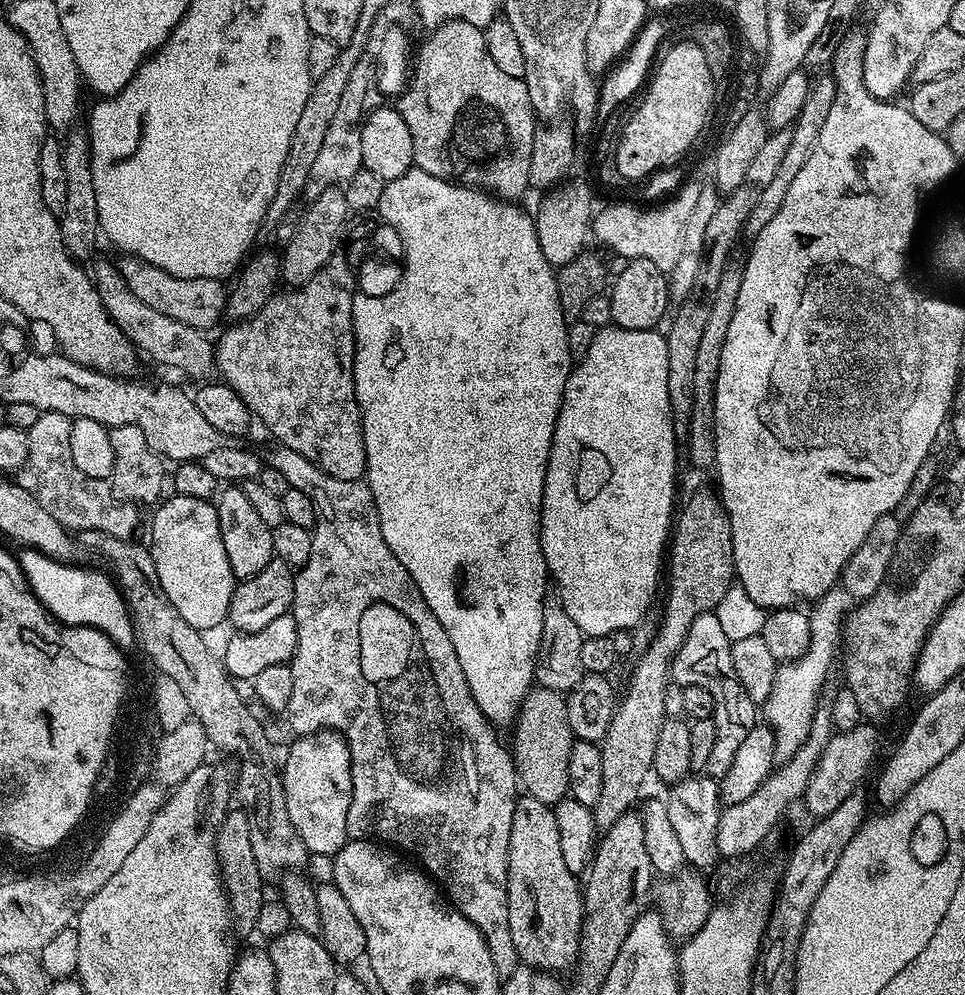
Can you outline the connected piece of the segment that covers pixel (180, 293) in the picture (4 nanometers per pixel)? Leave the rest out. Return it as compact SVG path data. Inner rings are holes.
M128 254L123 257L124 261L119 261L118 267L126 286L146 306L174 318L178 322L186 322L186 326L194 326L201 330L209 330L226 316L228 307L229 289L224 280L214 278L178 278L154 266L147 264L144 260L139 260L136 256Z

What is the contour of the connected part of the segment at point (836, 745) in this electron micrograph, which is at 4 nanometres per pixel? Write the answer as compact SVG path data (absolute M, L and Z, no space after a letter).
M861 722L850 732L836 732L830 742L822 750L822 758L818 758L818 766L808 779L808 785L802 797L802 804L808 807L812 818L829 816L850 798L860 787L864 775L872 768L876 760L876 751L880 748L880 736L868 722Z

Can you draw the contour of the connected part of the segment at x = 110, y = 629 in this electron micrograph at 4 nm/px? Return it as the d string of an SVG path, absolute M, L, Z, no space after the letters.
M24 548L21 553L18 556L20 568L32 587L32 593L61 624L77 628L97 628L109 636L120 650L136 644L128 601L107 571L95 572L92 568L84 568L85 566L61 564L59 560L51 560L34 548Z

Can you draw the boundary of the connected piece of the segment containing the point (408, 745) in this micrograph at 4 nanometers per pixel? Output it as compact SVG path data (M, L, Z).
M276 444L273 452L266 456L267 467L281 472L286 477L289 488L302 490L316 511L316 527L311 529L312 545L310 558L295 573L294 594L290 609L294 622L298 626L298 646L293 654L290 667L293 672L294 686L286 711L288 724L296 736L309 736L312 732L331 730L340 733L348 743L350 762L352 763L352 797L350 810L346 814L346 830L353 840L380 841L397 849L405 848L412 856L417 856L419 867L432 877L433 881L446 893L447 899L460 913L468 919L482 934L486 946L490 950L490 958L494 958L494 970L498 970L501 978L508 977L518 963L514 942L510 934L510 914L508 913L508 851L510 850L510 822L514 822L514 806L518 799L518 781L516 764L512 761L511 751L500 745L496 737L497 729L489 724L488 719L478 710L478 702L474 702L474 694L470 694L470 686L466 682L466 674L462 674L462 666L458 662L458 654L454 654L454 642L450 642L450 634L442 630L442 622L434 618L430 606L426 606L426 598L418 590L414 578L406 574L406 566L394 558L394 550L386 546L386 538L382 538L382 526L378 518L378 510L374 502L374 494L364 480L343 480L326 474L310 458L302 458L298 450L290 450L285 444Z

